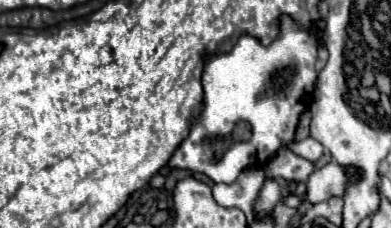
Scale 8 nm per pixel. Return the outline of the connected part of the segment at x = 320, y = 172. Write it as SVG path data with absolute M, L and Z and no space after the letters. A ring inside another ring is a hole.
M336 162L316 168L306 182L306 202L318 204L318 202L324 202L332 196L342 196L346 184L356 178L358 178L358 172L354 168L344 170Z

